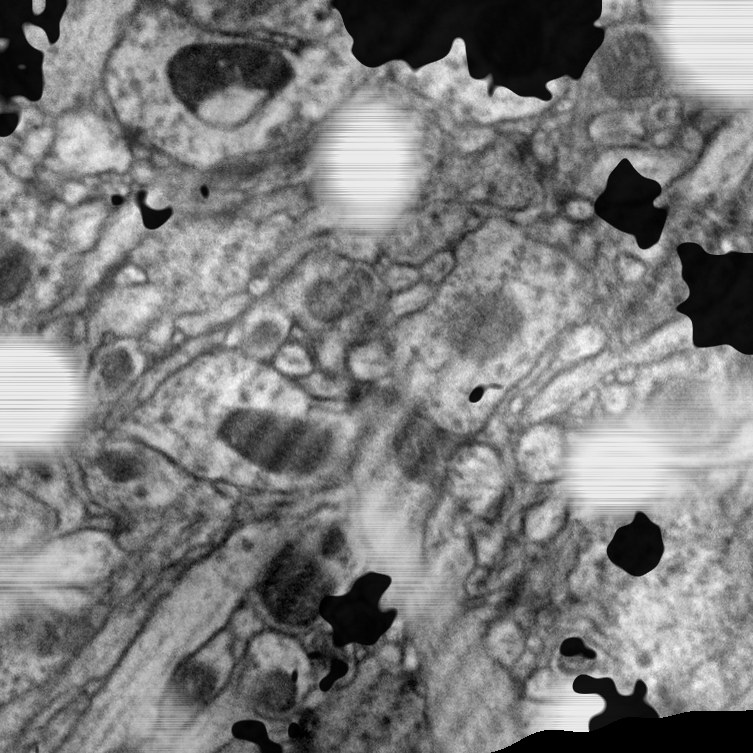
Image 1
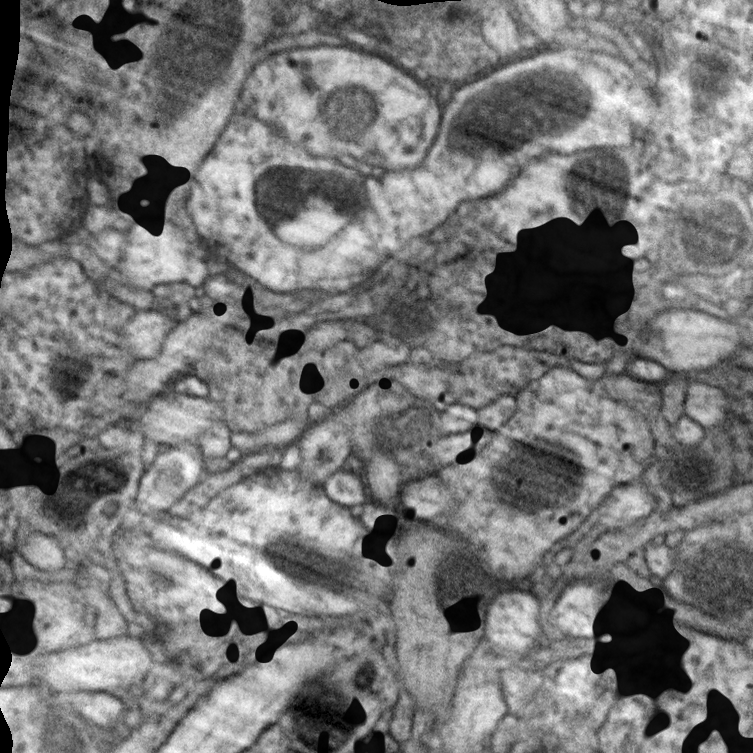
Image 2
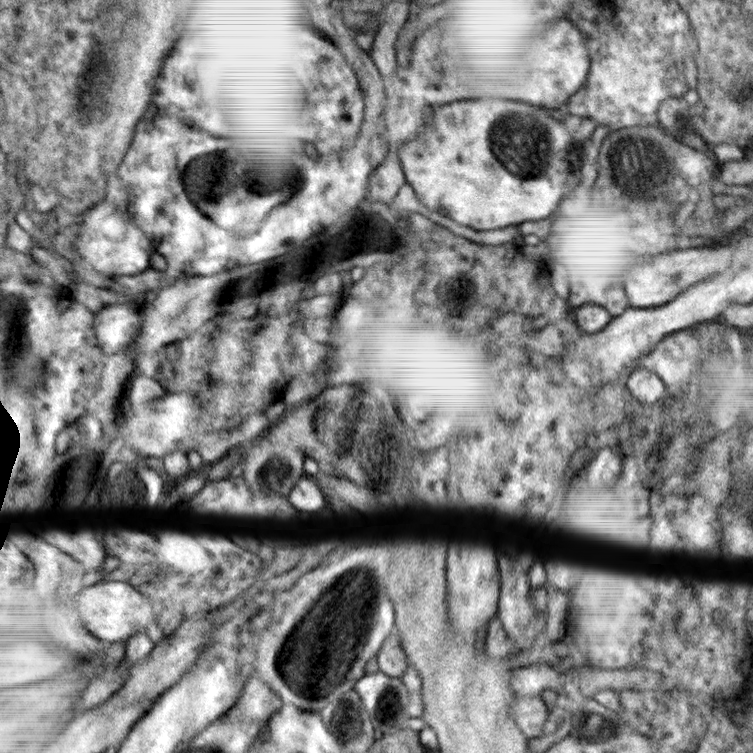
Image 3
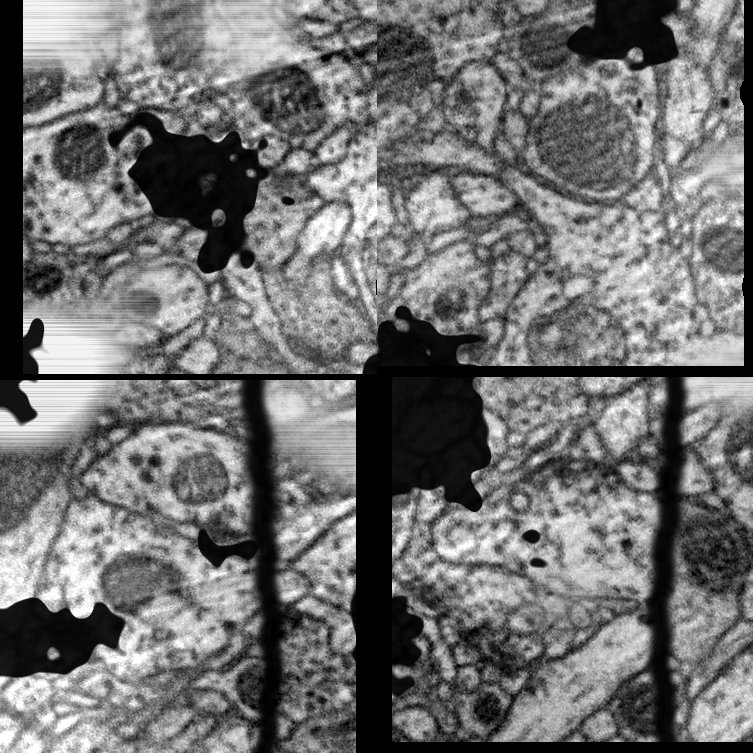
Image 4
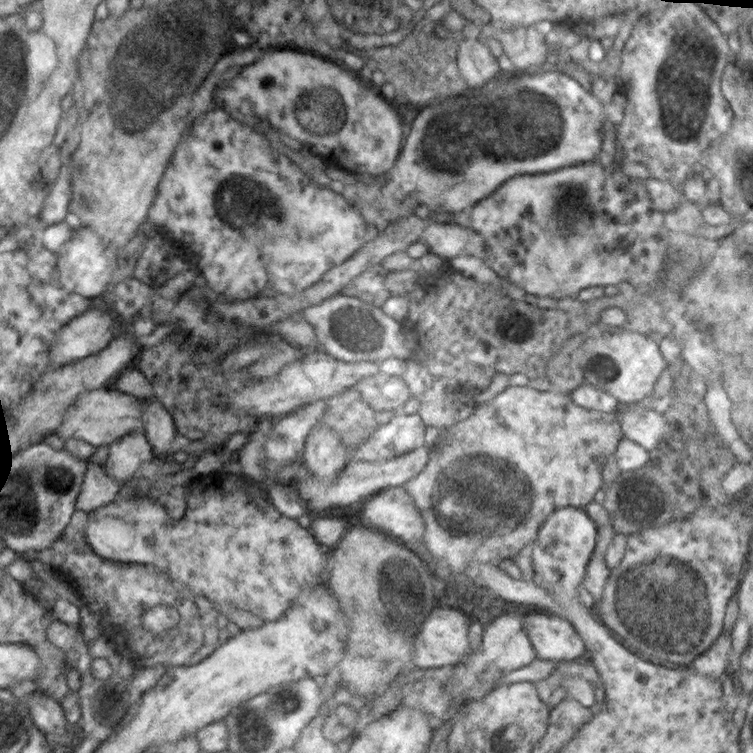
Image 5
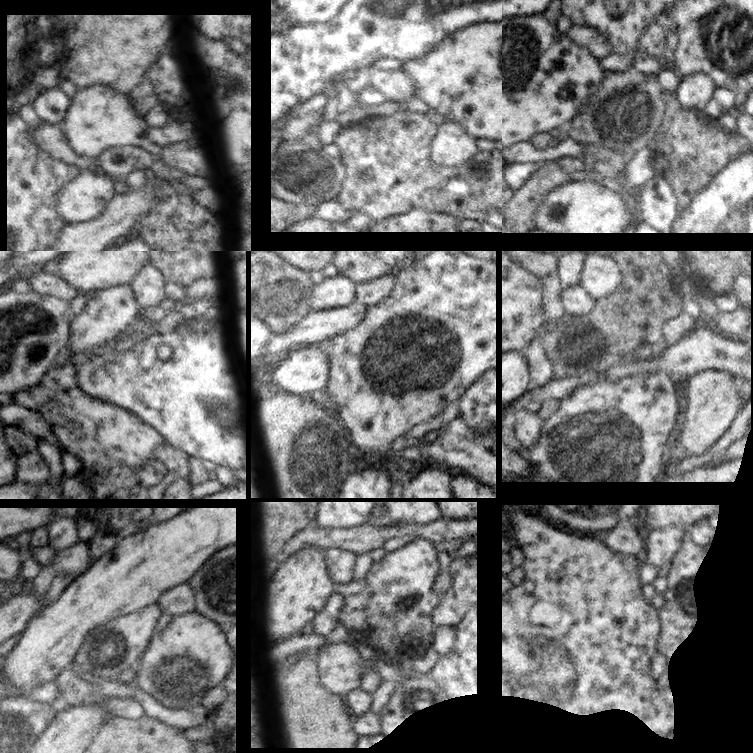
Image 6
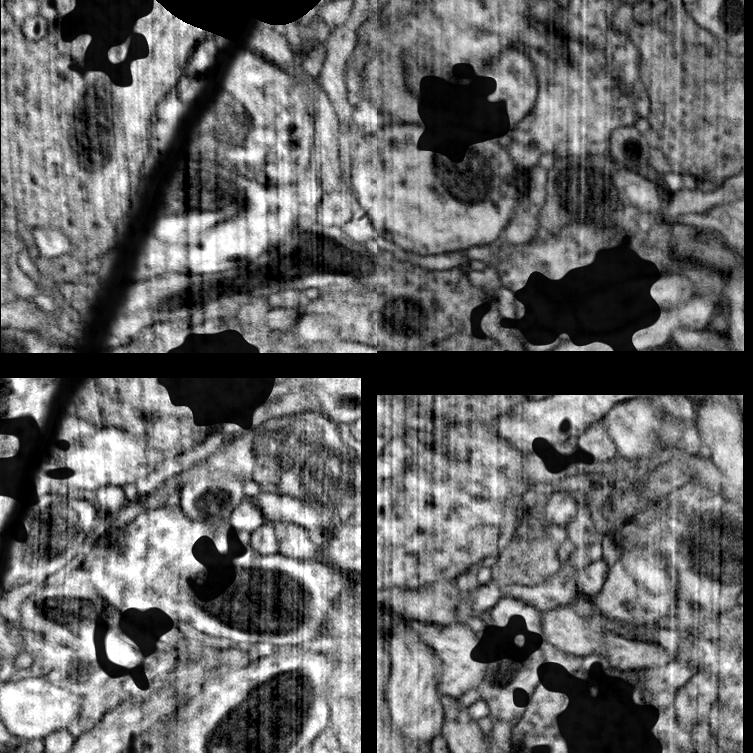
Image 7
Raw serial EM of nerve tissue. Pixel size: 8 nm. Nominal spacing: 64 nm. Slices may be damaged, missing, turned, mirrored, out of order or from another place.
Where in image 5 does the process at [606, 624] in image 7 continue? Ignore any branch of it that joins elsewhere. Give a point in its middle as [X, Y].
[553, 638]

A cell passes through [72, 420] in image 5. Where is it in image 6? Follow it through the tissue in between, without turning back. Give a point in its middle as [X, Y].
[94, 265]

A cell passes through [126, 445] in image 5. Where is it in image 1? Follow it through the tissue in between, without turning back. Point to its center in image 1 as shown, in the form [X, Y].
[116, 367]

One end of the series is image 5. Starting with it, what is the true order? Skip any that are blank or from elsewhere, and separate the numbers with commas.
5, 4, 6, 2, 1, 3, 7

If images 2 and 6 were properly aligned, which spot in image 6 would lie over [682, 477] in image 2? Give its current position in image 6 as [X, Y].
[567, 350]

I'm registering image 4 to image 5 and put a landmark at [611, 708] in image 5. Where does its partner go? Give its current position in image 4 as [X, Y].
[554, 253]

